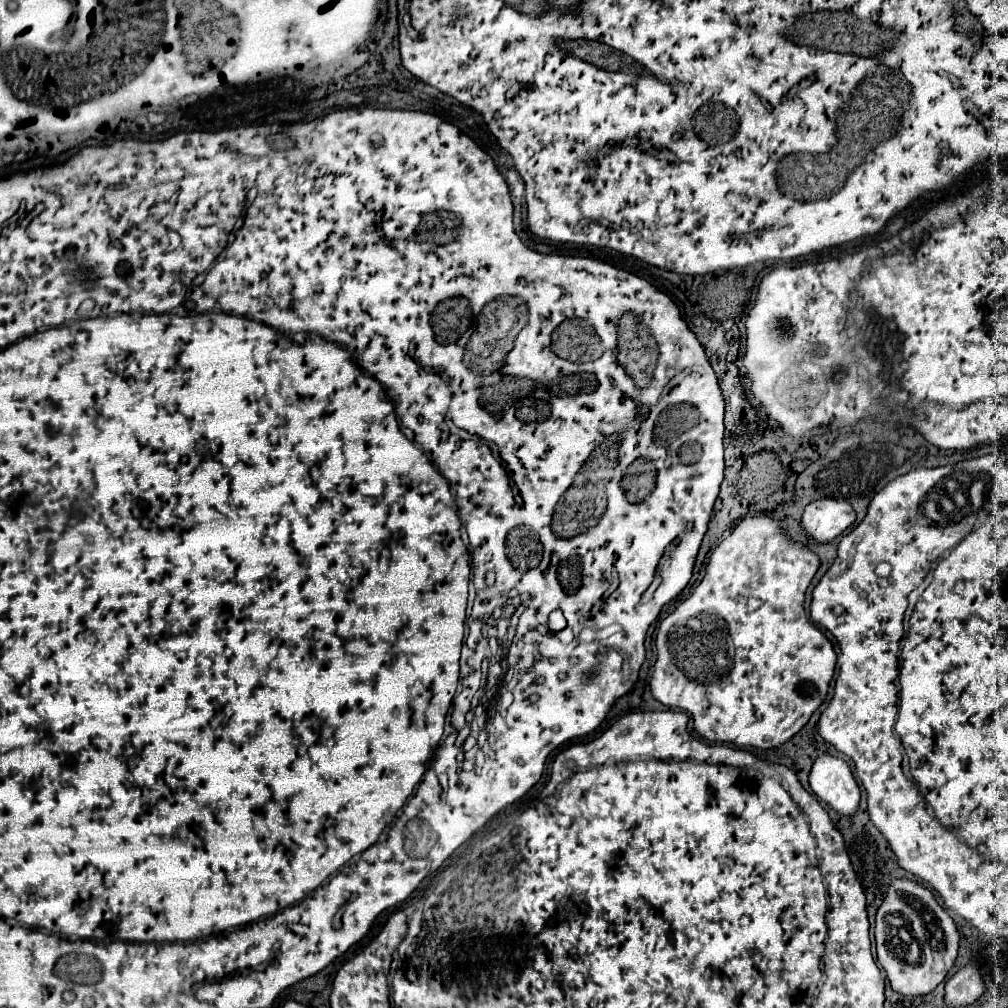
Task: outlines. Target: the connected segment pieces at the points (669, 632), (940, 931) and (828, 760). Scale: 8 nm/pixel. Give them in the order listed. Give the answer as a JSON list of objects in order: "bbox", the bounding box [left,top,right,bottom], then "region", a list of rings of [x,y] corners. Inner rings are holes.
[{"bbox":[650,514,836,750],"region":[[[758,514],[758,516],[746,516],[742,520],[736,522],[736,526],[732,528],[732,532],[712,550],[710,558],[708,558],[708,566],[706,566],[706,574],[702,578],[702,582],[696,586],[696,590],[692,592],[690,598],[686,598],[684,602],[680,602],[680,606],[662,620],[658,634],[656,634],[656,664],[654,664],[654,672],[650,678],[650,692],[652,696],[670,708],[680,708],[686,714],[692,716],[694,722],[694,730],[710,740],[710,742],[720,742],[720,744],[734,744],[738,748],[744,746],[754,746],[754,748],[762,748],[762,750],[770,750],[770,748],[778,748],[784,742],[788,742],[794,734],[798,734],[806,722],[810,720],[810,716],[820,708],[820,704],[826,700],[828,696],[828,684],[832,680],[834,674],[834,666],[836,666],[836,652],[832,648],[832,642],[826,638],[826,634],[816,628],[804,610],[804,598],[806,598],[806,588],[810,586],[814,574],[820,568],[820,558],[802,542],[796,542],[794,538],[790,538],[784,528],[782,522],[774,516],[766,516],[766,514]]]},{"bbox":[876,880,960,998],"region":[[[892,880],[892,886],[876,914],[876,954],[894,992],[908,998],[930,994],[950,972],[958,956],[960,934],[934,894],[912,882]]]},{"bbox":[810,754,860,816],"region":[[[830,754],[816,758],[810,774],[814,794],[840,816],[854,816],[860,804],[860,788],[850,766]]]}]

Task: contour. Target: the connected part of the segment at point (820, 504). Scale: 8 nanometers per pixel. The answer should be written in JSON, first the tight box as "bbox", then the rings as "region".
{"bbox":[802,498,856,542],"region":[[[822,498],[806,506],[802,516],[802,528],[818,542],[830,542],[848,530],[856,522],[856,512],[850,502]]]}

